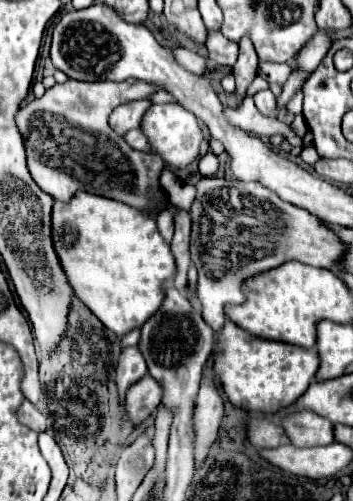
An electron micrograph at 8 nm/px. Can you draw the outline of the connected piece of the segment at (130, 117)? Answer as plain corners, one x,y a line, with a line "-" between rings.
135,100
135,102
127,102
117,106
111,116
109,116
109,126
117,132
117,134
125,134
131,128
137,128
141,124
141,116
145,114
145,110
151,106
151,100

